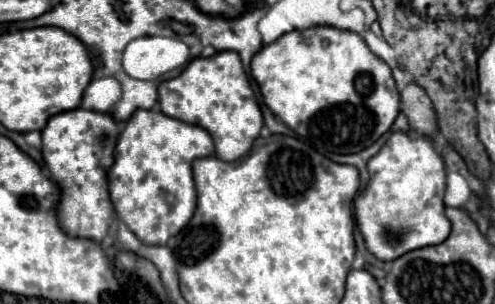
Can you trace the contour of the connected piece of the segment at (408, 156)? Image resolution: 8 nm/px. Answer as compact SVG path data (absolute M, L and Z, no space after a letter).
M391 133L381 151L371 157L367 169L371 181L355 199L355 221L369 253L379 261L395 261L409 251L439 245L449 237L451 223L443 213L443 159L435 153L429 139L411 139L407 133Z

